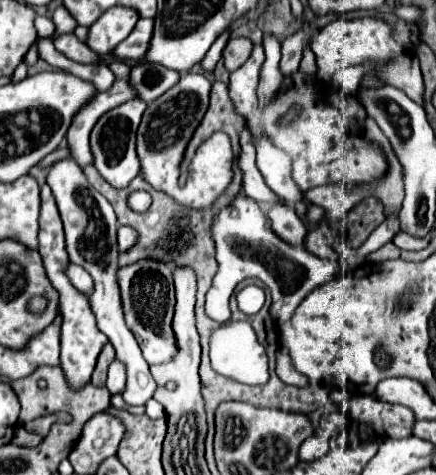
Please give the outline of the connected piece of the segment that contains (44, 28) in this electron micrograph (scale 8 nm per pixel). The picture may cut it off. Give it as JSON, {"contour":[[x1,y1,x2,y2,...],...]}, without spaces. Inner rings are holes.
{"contour":[[37,17,35,29,37,29,39,37,51,37,55,33,55,23,49,17]]}

